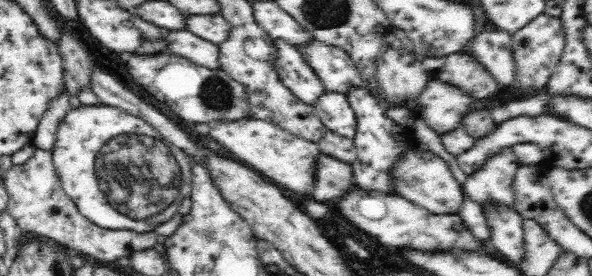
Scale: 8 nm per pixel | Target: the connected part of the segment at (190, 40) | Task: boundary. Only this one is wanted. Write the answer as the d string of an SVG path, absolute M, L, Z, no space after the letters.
M171 30L167 34L169 50L173 55L186 58L208 69L221 69L219 45L185 30Z

